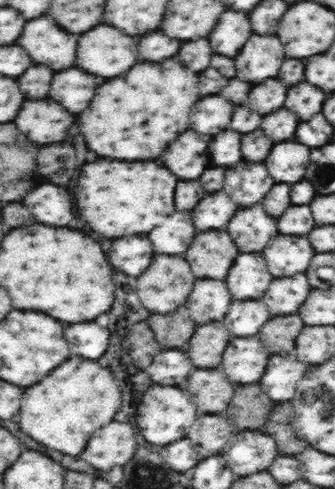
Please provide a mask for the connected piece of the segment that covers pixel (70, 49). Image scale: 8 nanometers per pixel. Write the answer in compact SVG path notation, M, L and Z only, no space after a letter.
M42 16L36 20L30 20L24 26L22 36L16 40L34 62L42 62L48 68L60 72L66 68L72 68L76 58L76 34L68 34L66 30L58 28L58 24L50 16Z

